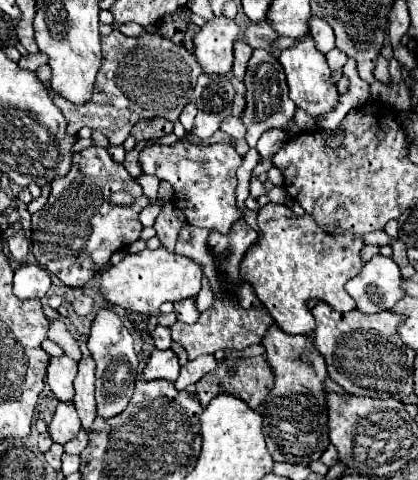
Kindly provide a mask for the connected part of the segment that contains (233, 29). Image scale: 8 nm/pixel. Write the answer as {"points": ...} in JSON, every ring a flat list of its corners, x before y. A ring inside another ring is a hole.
{"points":[[213,17,211,21,207,21,199,33,193,37,193,53,195,53,195,59,197,63,201,65,203,73,205,75,225,75,231,71,231,65,233,65,233,43,237,41,239,37,239,27,233,19,227,19,227,17]]}

